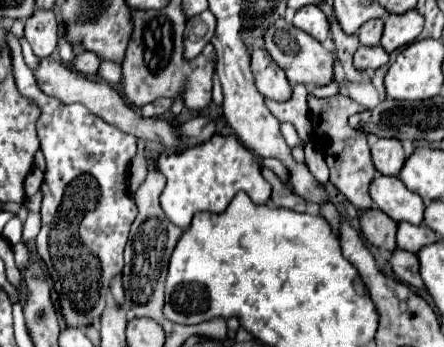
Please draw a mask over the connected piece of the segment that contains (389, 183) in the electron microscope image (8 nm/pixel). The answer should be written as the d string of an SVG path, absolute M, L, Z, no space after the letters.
M375 175L369 185L369 195L375 207L387 213L393 221L407 221L413 225L423 223L423 199L409 191L399 177Z

